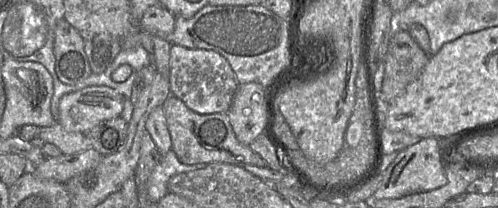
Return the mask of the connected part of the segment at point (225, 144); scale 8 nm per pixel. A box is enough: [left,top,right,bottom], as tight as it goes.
[162,95,267,167]

